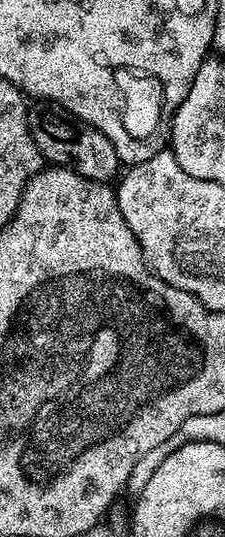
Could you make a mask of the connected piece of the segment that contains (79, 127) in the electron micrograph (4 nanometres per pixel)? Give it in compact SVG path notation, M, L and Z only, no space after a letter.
M49 110L53 112L34 111L29 118L31 132L35 142L41 147L41 155L50 165L58 168L70 168L75 174L83 174L83 178L92 180L112 181L112 176L118 175L117 168L122 162L117 156L115 146L102 132L95 130L87 122L64 110Z

